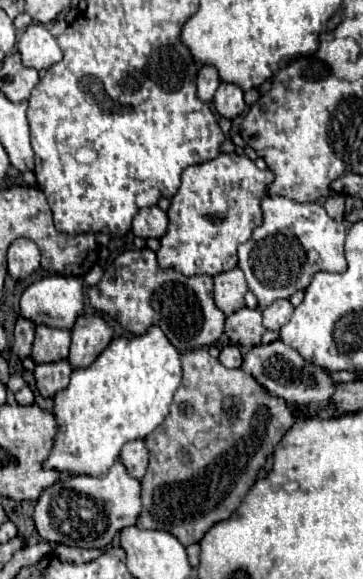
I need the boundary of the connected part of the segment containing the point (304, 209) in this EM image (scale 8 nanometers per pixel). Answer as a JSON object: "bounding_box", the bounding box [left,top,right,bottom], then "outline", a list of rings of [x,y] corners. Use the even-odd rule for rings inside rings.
{"bounding_box":[238,196,346,310],"outline":[[[266,196],[260,202],[260,208],[264,214],[262,224],[254,230],[252,238],[238,248],[238,268],[246,274],[248,288],[258,298],[258,310],[264,310],[280,298],[290,298],[296,290],[306,290],[318,270],[346,272],[346,226],[342,222],[334,222],[322,204],[296,204],[282,196]],[[308,250],[316,250],[322,256],[322,262],[310,266],[306,260]]]}

